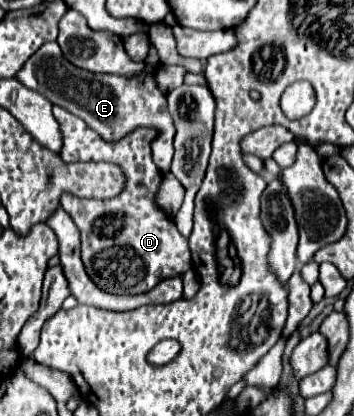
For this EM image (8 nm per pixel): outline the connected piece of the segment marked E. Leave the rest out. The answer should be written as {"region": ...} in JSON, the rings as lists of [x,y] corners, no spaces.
{"region":[[[56,41],[44,43],[44,47],[34,53],[24,67],[18,71],[18,81],[28,89],[38,91],[54,105],[64,107],[72,115],[86,121],[102,139],[118,141],[134,127],[150,127],[158,131],[152,143],[152,159],[162,173],[170,171],[170,161],[174,155],[172,139],[174,139],[174,125],[172,117],[166,107],[166,95],[158,91],[154,81],[154,67],[146,65],[146,71],[138,75],[138,79],[126,79],[118,75],[96,75],[84,69],[74,67],[62,57],[62,51]]]}

